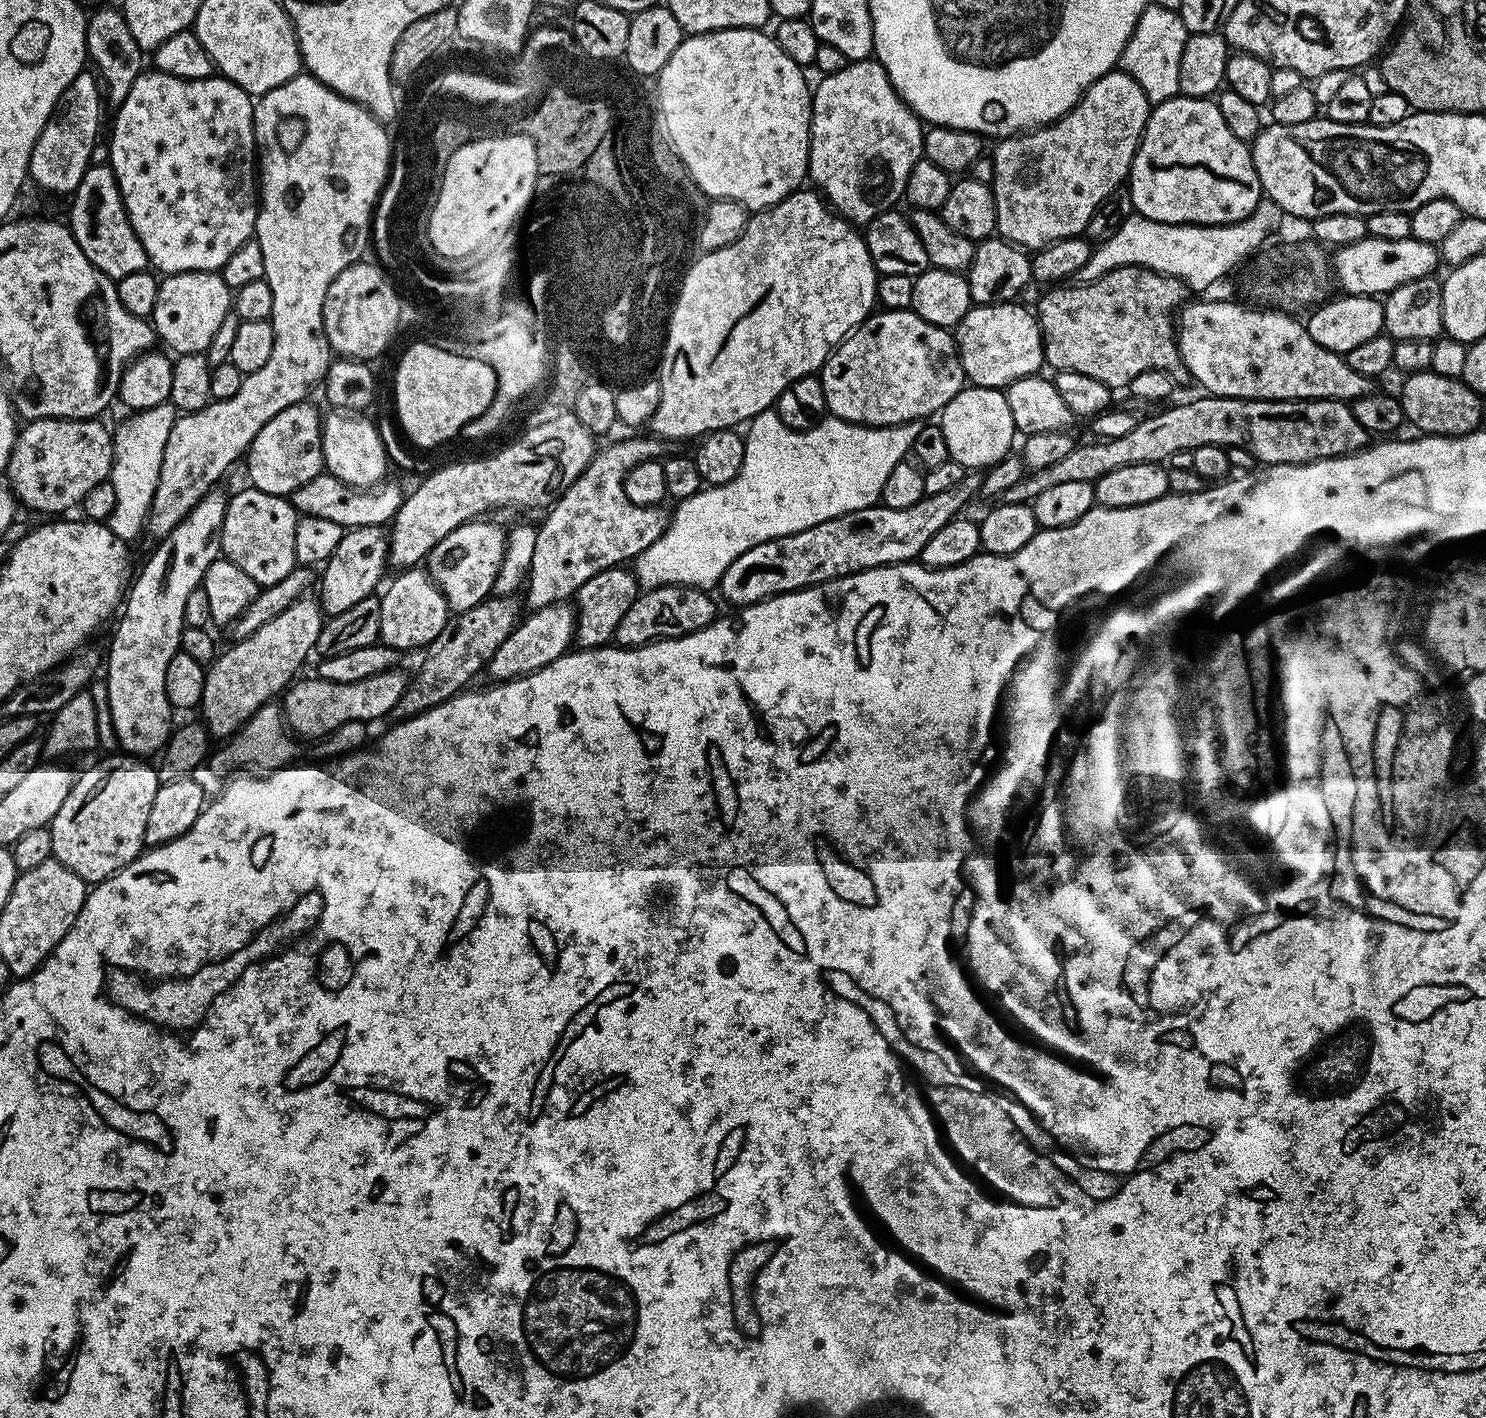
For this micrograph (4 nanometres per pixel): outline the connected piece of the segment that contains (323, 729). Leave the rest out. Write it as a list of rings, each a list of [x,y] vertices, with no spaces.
[[[394,667],[389,672],[379,672],[370,678],[362,678],[362,682],[297,679],[282,696],[284,723],[293,737],[301,741],[304,739],[307,742],[319,742],[346,722],[368,724],[372,720],[387,717],[394,710],[394,706],[398,706],[398,698],[402,698],[404,687],[409,682],[409,677],[403,676],[400,671],[399,667]]]

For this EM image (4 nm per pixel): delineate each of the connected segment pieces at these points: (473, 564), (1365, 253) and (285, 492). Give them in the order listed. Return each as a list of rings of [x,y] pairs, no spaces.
[[[477,518],[450,530],[450,534],[446,534],[446,538],[442,538],[442,542],[438,542],[438,546],[434,546],[426,557],[427,574],[438,586],[453,613],[470,610],[493,595],[508,541],[503,527],[500,529],[486,521]]]
[[[1367,235],[1364,239],[1354,242],[1345,248],[1335,249],[1333,260],[1330,260],[1334,269],[1334,280],[1341,284],[1343,291],[1350,296],[1375,296],[1383,297],[1389,292],[1393,292],[1398,286],[1406,282],[1414,282],[1414,278],[1426,278],[1433,275],[1437,270],[1436,264],[1441,263],[1440,253],[1437,245],[1427,244],[1421,240],[1407,239],[1398,242],[1390,242],[1386,238],[1374,238]]]
[[[312,402],[286,406],[286,410],[274,414],[274,418],[270,418],[270,422],[266,422],[266,426],[262,426],[262,430],[258,430],[254,442],[249,446],[246,453],[246,461],[247,460],[248,476],[252,479],[249,480],[251,487],[262,490],[266,494],[274,494],[275,496],[285,498],[291,497],[294,490],[298,490],[303,484],[310,482],[310,478],[319,476],[324,468],[322,412],[319,412],[319,410],[312,405]]]

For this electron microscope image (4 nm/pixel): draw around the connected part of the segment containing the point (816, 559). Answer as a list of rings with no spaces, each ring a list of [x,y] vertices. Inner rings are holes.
[[[968,470],[958,486],[924,496],[914,502],[914,506],[902,506],[902,510],[883,506],[863,508],[833,520],[818,522],[818,526],[810,526],[793,536],[779,536],[762,542],[726,566],[726,574],[722,574],[718,592],[735,606],[757,604],[769,600],[771,596],[797,592],[799,588],[837,580],[840,576],[849,576],[867,568],[915,561],[922,546],[930,542],[930,537],[937,530],[942,530],[946,522],[957,519],[963,513],[960,511],[972,499],[980,496],[983,481],[983,471]]]

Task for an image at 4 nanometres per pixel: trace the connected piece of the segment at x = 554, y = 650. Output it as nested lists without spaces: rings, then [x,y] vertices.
[[[554,603],[533,609],[528,615],[521,619],[505,642],[498,646],[488,663],[486,674],[493,683],[504,683],[537,672],[563,656],[571,647],[575,639],[576,613],[569,603]]]

